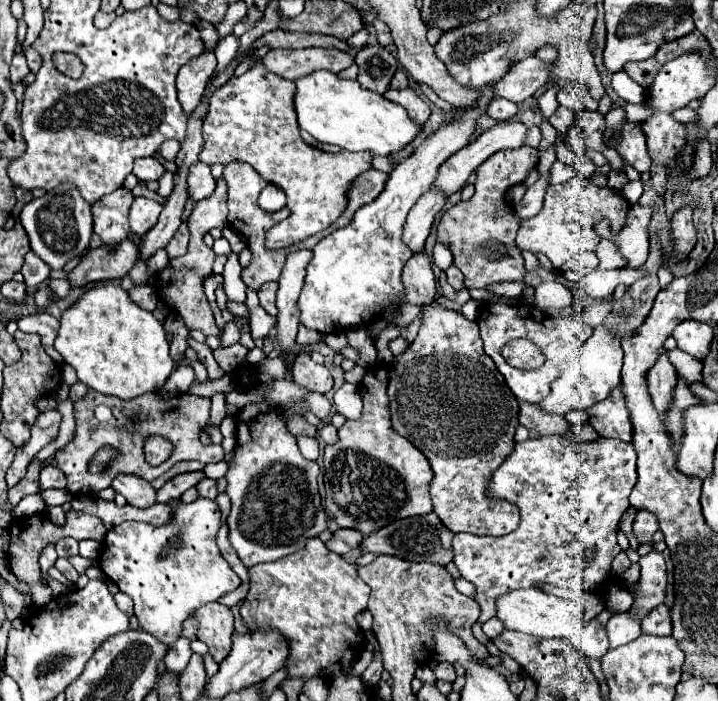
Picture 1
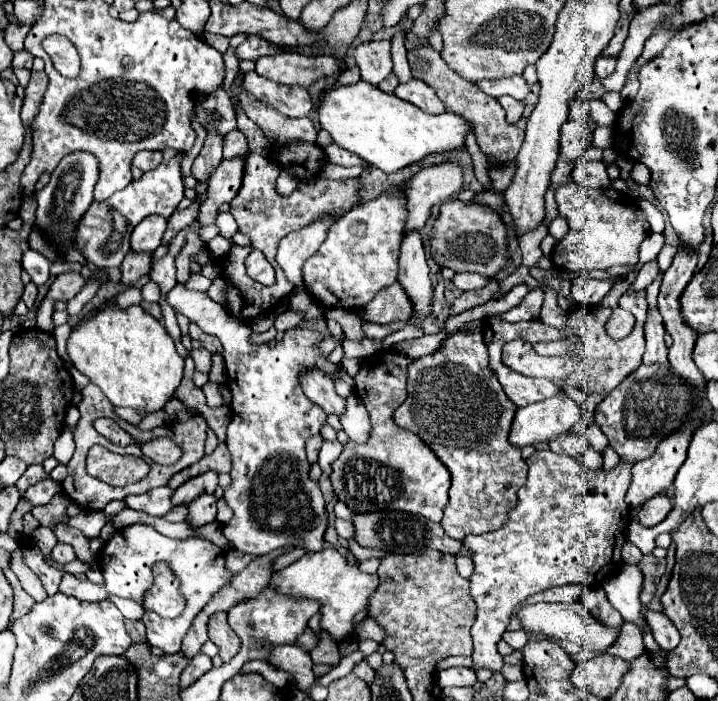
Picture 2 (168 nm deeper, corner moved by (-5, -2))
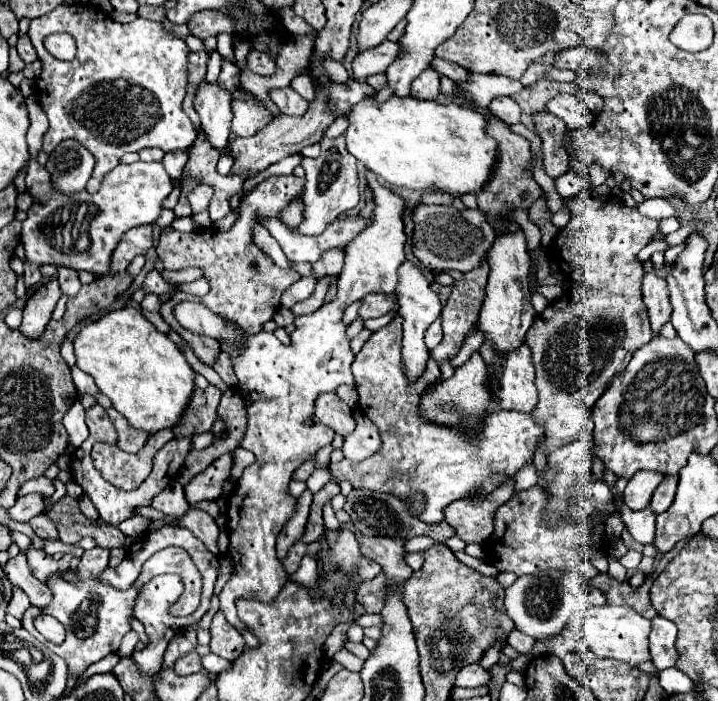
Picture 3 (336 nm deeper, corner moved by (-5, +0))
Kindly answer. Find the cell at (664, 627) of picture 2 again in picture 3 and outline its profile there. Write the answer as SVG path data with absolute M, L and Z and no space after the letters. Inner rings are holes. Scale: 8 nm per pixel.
M654 616L652 618L652 632L650 632L650 656L652 662L658 670L670 668L676 664L676 648L674 648L674 640L676 640L676 626L662 618L662 616Z

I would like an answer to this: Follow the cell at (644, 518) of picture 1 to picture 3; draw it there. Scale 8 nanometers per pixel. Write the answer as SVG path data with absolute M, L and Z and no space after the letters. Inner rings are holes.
M666 476L664 482L654 490L654 496L650 500L650 508L654 514L662 514L668 510L676 494L676 484L678 484L678 476Z

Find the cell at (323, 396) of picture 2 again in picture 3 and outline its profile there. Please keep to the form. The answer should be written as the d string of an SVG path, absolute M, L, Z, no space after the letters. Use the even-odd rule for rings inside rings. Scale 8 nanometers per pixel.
M334 392L320 394L316 398L314 408L316 408L316 418L342 436L348 436L348 432L352 432L356 426L350 406L346 406Z

